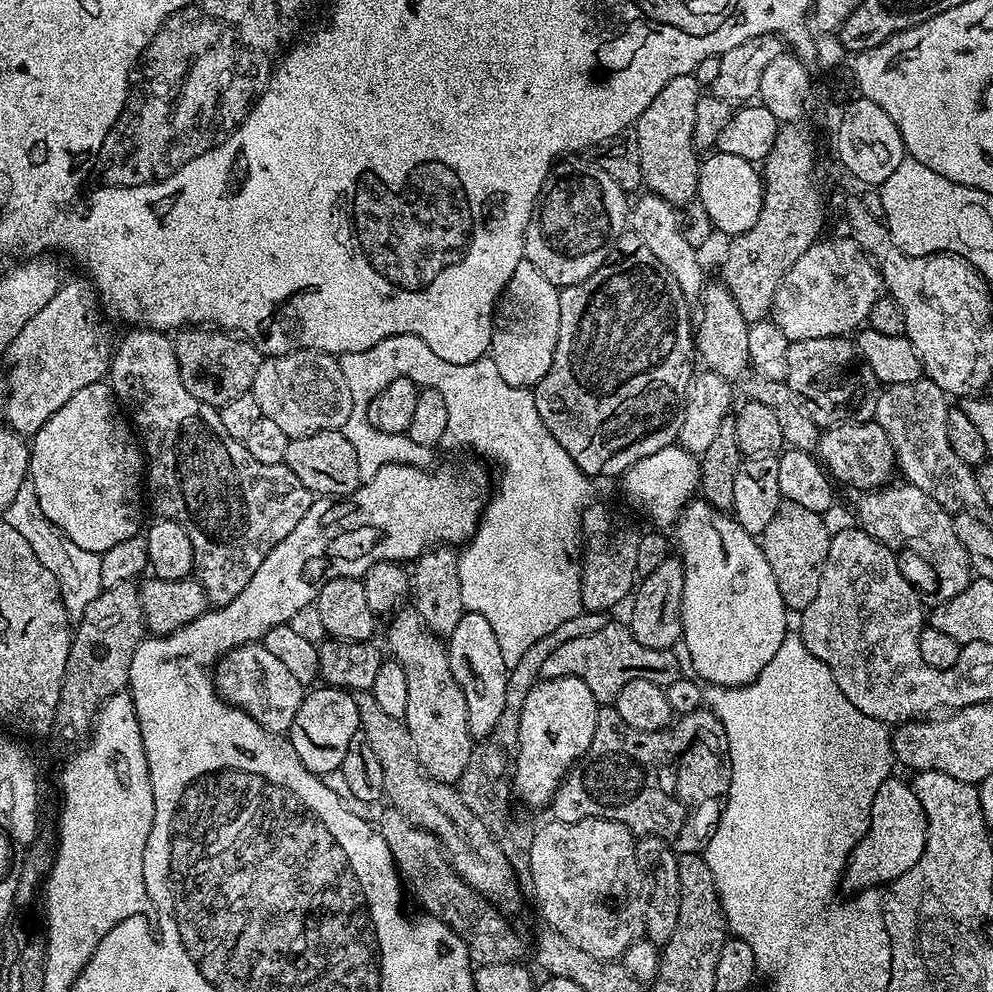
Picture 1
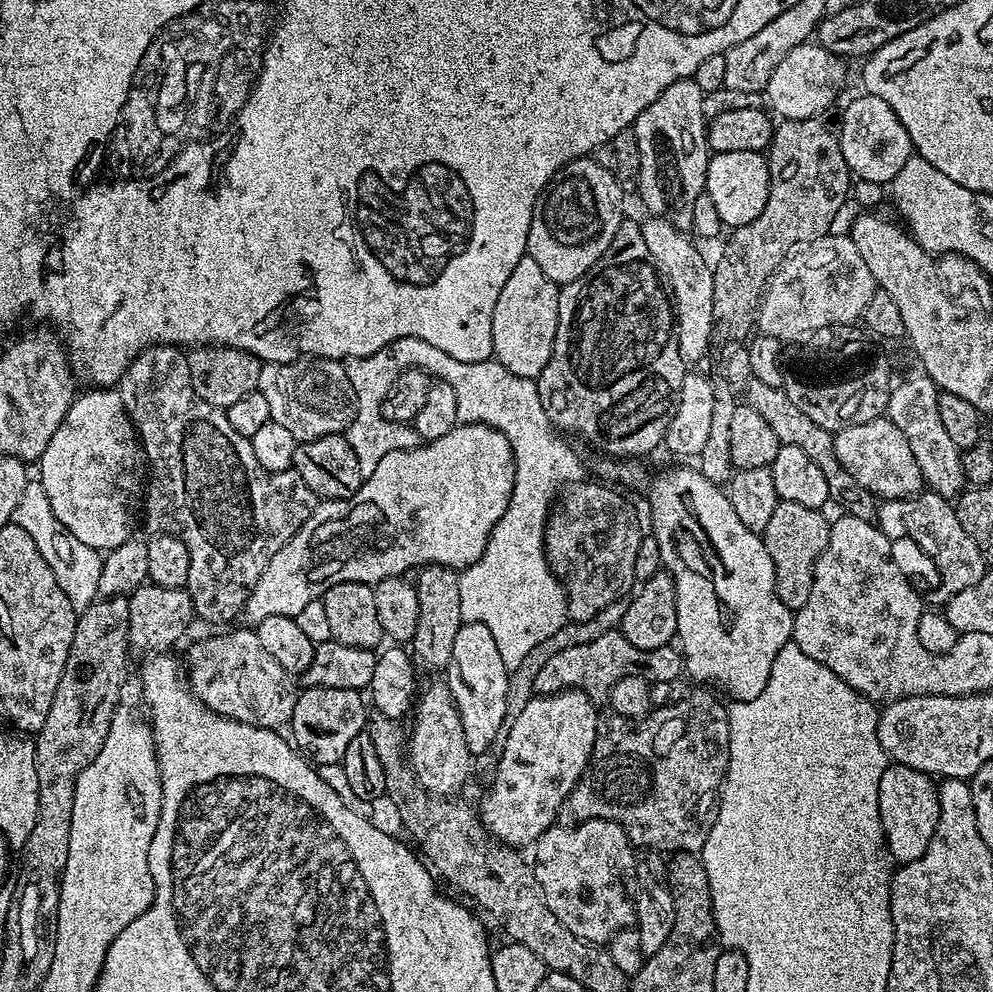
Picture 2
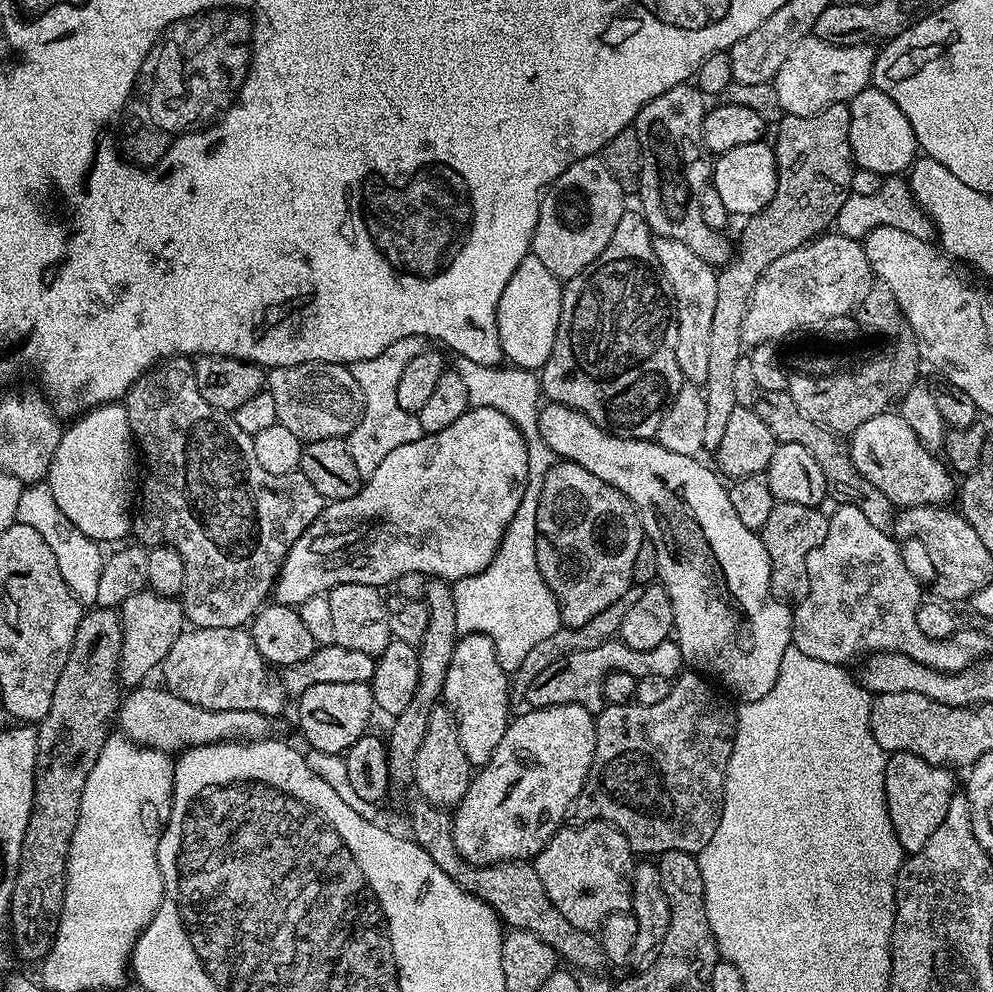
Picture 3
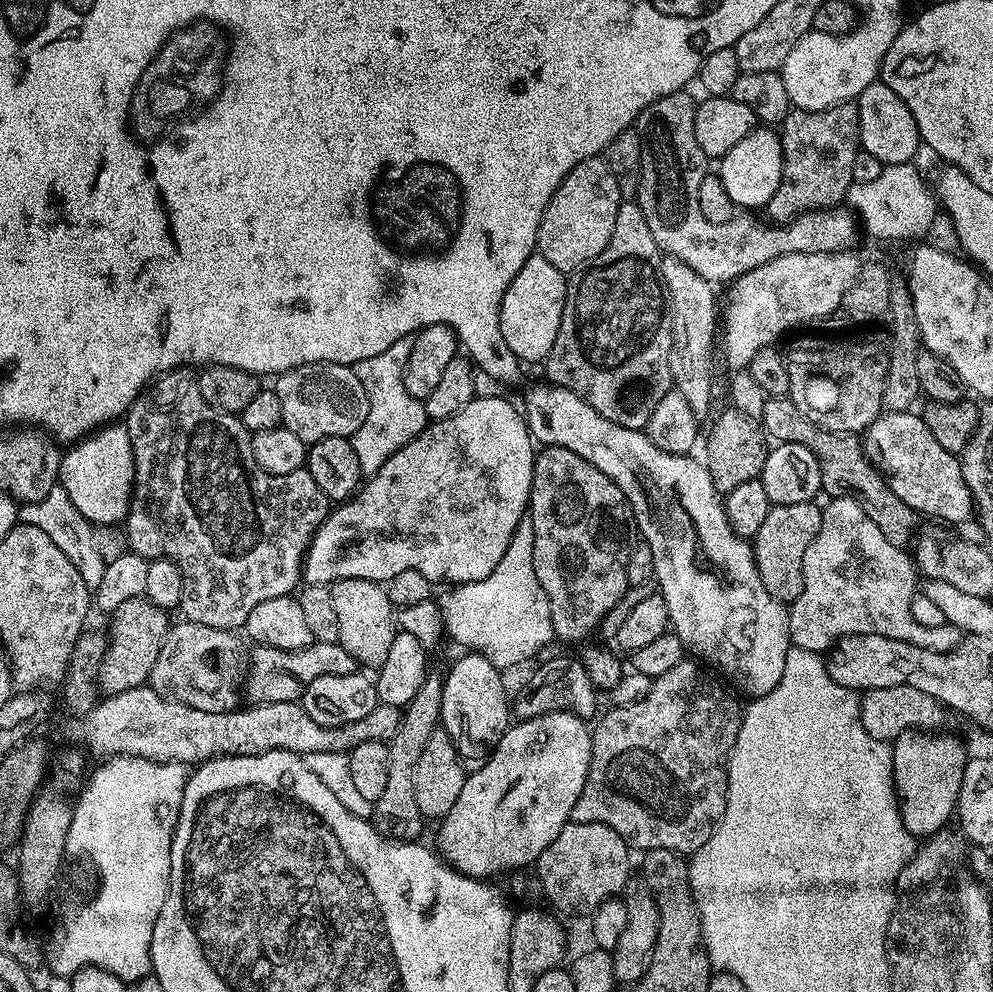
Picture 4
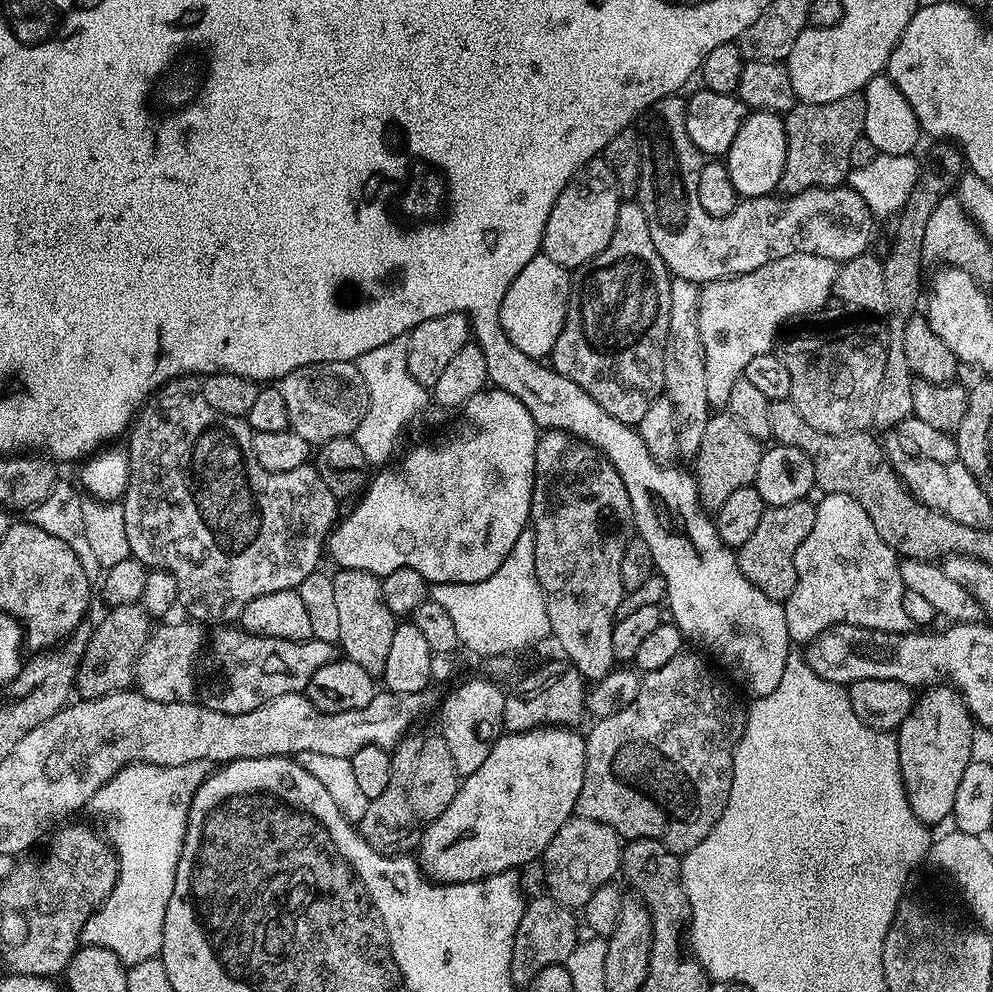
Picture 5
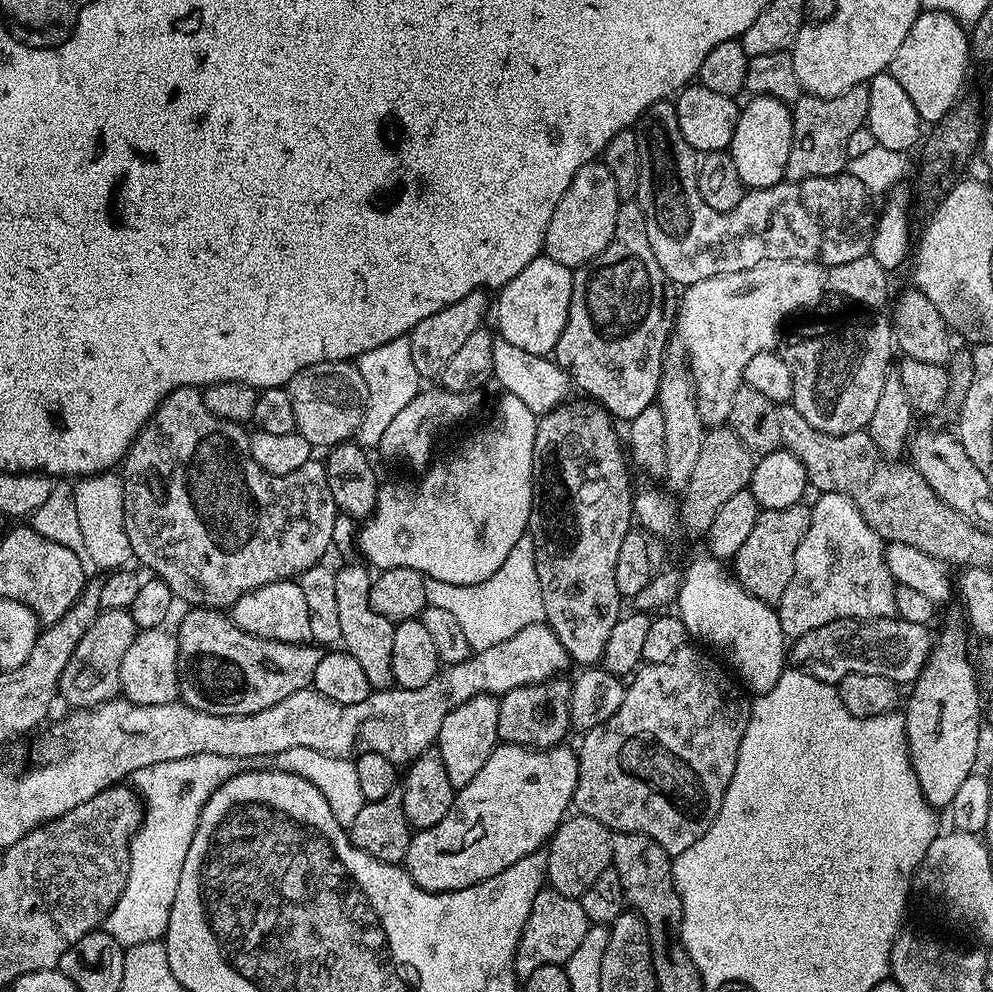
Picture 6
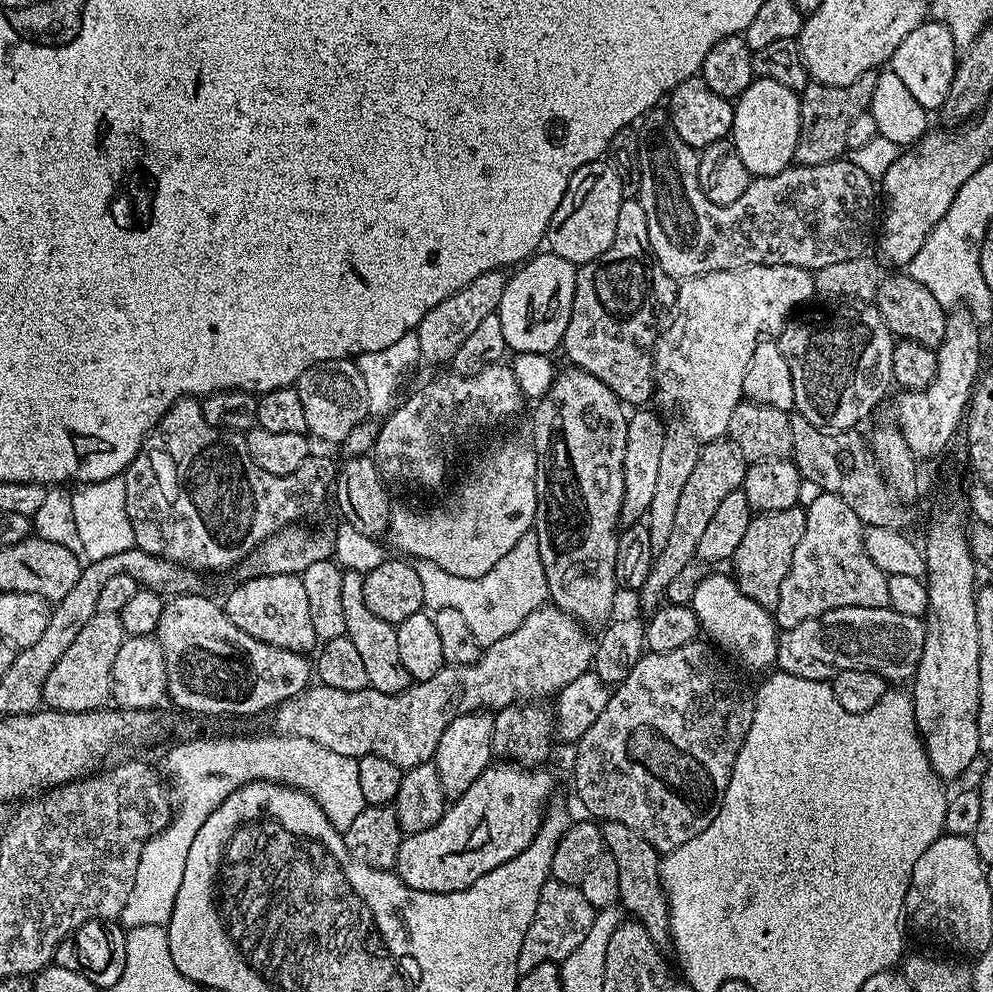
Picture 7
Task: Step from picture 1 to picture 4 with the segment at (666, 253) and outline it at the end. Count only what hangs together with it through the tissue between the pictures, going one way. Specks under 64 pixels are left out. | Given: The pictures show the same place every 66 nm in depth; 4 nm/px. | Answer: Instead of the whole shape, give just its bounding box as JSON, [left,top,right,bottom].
[660,255,718,418]

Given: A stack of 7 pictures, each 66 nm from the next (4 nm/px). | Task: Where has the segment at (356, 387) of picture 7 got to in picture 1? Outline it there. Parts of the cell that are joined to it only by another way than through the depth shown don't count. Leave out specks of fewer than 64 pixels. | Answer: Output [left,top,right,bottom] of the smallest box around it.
[250,348,352,440]

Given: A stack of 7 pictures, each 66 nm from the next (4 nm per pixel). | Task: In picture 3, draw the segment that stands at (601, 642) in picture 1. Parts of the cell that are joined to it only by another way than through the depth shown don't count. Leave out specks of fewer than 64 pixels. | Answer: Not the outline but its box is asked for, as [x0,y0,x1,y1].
[523,638,684,714]

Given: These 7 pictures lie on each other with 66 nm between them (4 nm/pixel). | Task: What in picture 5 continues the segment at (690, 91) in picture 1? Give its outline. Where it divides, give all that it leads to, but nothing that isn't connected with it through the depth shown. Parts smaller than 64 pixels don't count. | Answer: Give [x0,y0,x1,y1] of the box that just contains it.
[638,95,874,286]

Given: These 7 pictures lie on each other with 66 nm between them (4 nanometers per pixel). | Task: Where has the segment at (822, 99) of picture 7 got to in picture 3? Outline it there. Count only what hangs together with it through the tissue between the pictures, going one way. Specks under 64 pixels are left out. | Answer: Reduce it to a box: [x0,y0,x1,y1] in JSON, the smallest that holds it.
[702,103,854,450]

